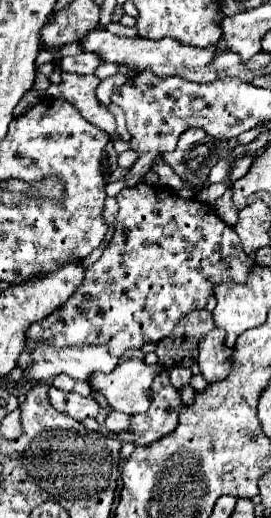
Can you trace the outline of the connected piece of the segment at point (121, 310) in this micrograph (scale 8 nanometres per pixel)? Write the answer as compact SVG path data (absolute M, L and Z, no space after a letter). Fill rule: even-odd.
M144 182L134 188L124 188L116 200L120 210L114 220L112 240L108 242L104 254L86 268L84 282L68 298L68 302L40 324L32 324L28 328L26 350L16 362L20 370L26 370L30 364L34 364L32 350L38 342L58 348L106 344L110 354L118 358L124 354L124 350L142 348L146 342L160 342L188 312L206 306L208 296L218 282L244 282L248 278L248 270L254 266L254 254L246 256L234 228L226 226L210 204L196 198L184 200L166 186L148 186Z

